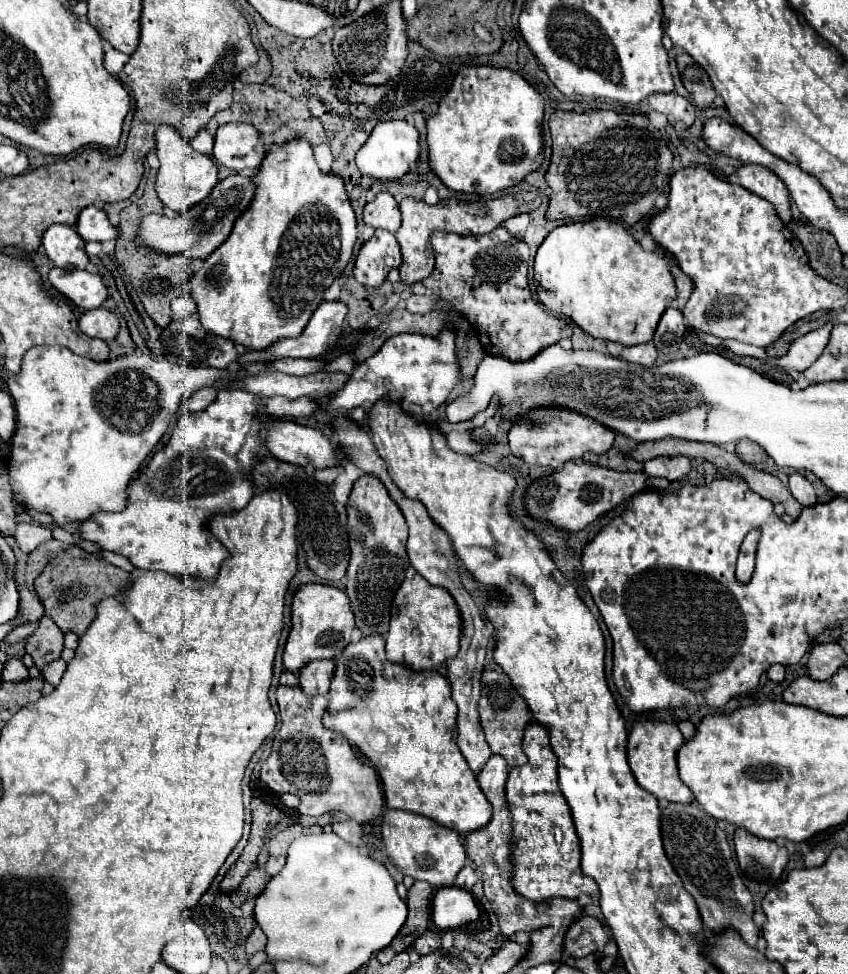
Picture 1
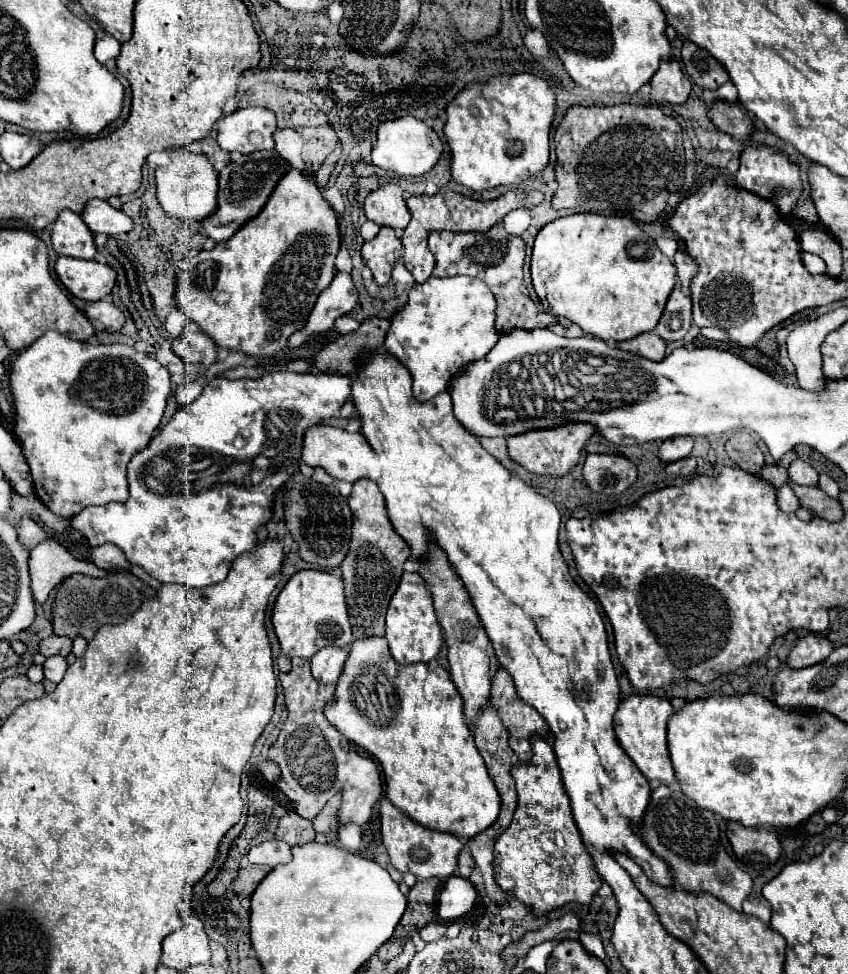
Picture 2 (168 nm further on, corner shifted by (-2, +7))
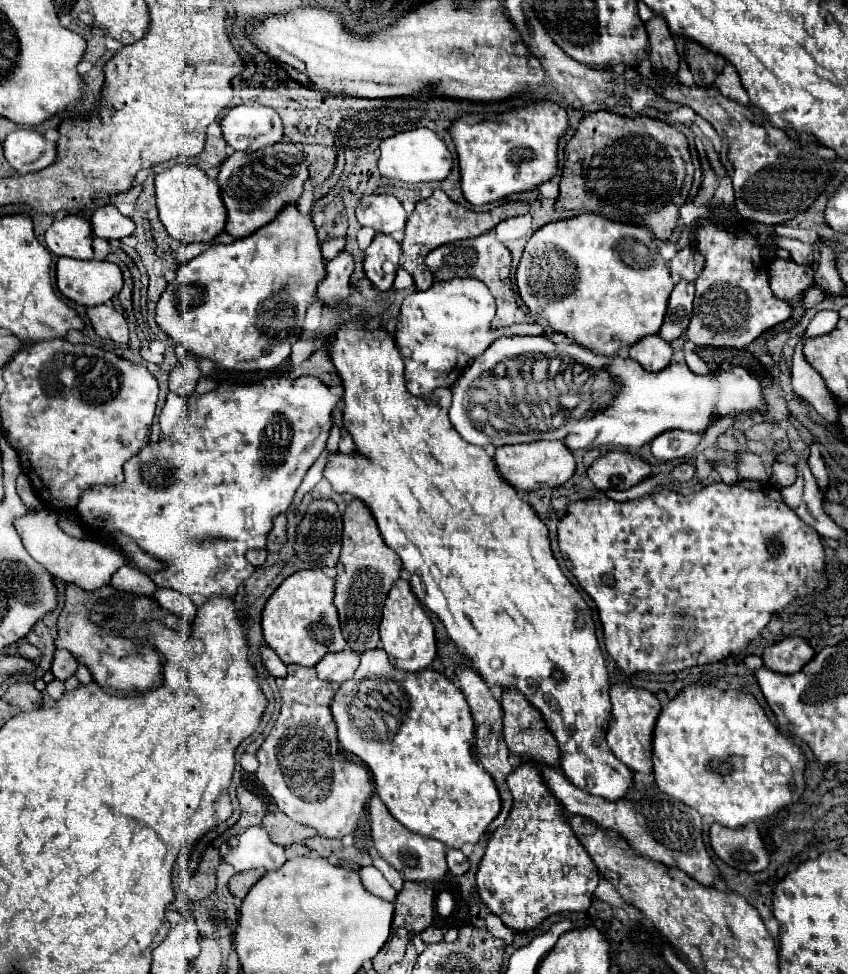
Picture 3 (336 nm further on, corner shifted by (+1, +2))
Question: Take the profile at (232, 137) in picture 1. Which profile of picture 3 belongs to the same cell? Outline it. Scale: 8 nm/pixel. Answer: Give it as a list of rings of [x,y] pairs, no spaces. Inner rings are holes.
[[[247,102],[231,108],[219,122],[223,138],[233,150],[257,152],[283,140],[283,122],[273,108]]]

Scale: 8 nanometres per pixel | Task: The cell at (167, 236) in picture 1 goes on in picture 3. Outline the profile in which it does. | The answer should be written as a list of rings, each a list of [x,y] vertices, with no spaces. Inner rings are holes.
[[[277,142],[257,152],[233,152],[219,170],[217,184],[229,212],[225,232],[233,238],[249,236],[253,230],[269,224],[285,206],[295,204],[309,178],[305,154],[291,142]]]

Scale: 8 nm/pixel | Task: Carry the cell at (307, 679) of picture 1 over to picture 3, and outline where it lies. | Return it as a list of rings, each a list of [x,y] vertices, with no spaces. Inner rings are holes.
[[[339,652],[339,654],[329,654],[325,656],[317,666],[317,676],[325,682],[345,682],[353,678],[353,672],[357,670],[359,664],[359,654],[357,652]]]

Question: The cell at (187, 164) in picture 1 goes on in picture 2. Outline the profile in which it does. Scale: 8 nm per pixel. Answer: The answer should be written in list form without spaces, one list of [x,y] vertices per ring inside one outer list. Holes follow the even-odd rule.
[[[176,149],[170,157],[170,163],[156,169],[158,201],[170,217],[178,217],[186,223],[202,221],[216,209],[218,193],[218,173],[212,163],[202,153],[190,153],[186,149]]]

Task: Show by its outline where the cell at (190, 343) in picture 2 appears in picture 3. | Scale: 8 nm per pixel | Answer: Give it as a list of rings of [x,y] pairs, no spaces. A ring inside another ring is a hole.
[[[185,354],[183,364],[179,364],[169,374],[169,390],[183,396],[183,398],[189,398],[195,390],[195,384],[197,384],[199,376],[201,376],[201,370],[197,366],[197,358],[191,356],[191,354]]]

